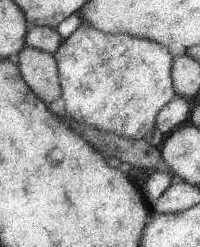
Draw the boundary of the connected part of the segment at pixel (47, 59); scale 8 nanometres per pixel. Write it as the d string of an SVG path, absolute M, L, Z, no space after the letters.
M25 47L18 53L19 71L30 88L47 104L62 95L58 76L58 60L51 52Z

